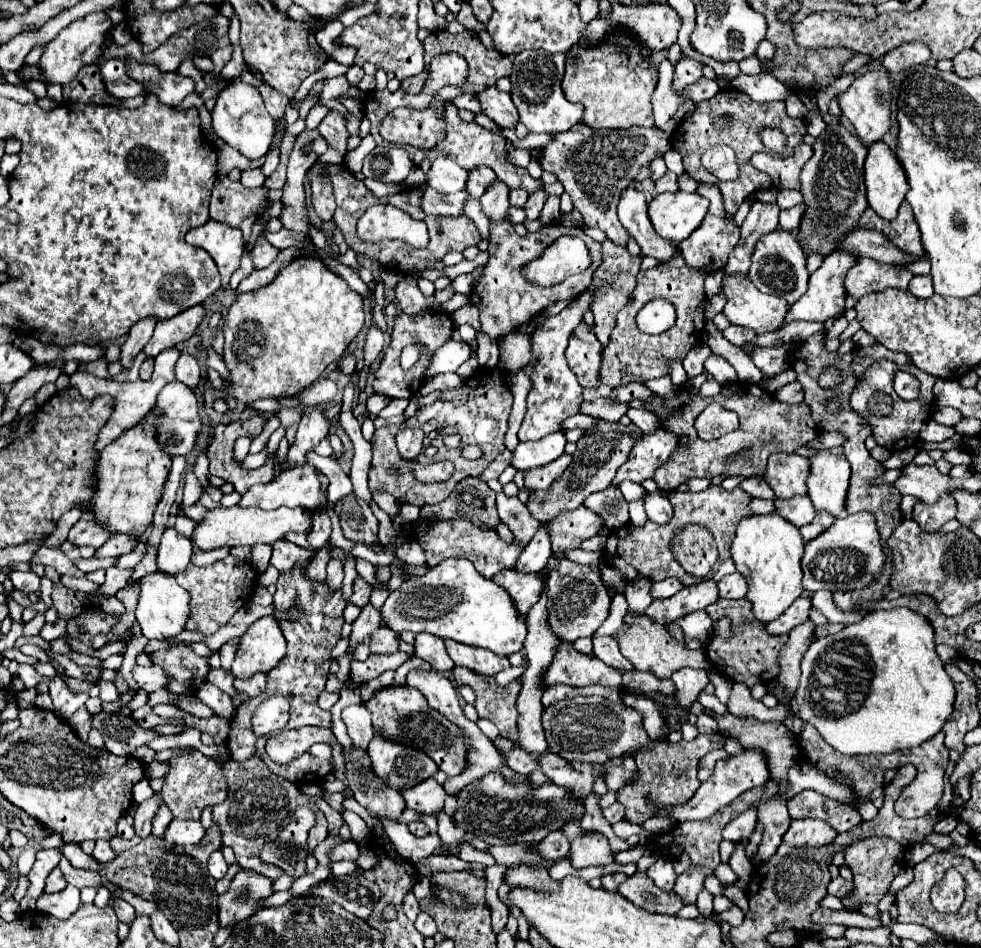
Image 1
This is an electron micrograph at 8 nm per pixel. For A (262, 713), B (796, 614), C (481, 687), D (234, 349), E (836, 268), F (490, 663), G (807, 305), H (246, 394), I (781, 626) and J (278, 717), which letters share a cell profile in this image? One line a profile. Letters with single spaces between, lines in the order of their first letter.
A J
B I
C
D H
E G
F

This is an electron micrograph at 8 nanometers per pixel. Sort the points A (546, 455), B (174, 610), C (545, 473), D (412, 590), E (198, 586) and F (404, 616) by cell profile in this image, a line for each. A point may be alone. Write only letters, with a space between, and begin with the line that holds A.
A
B
C
D F
E

